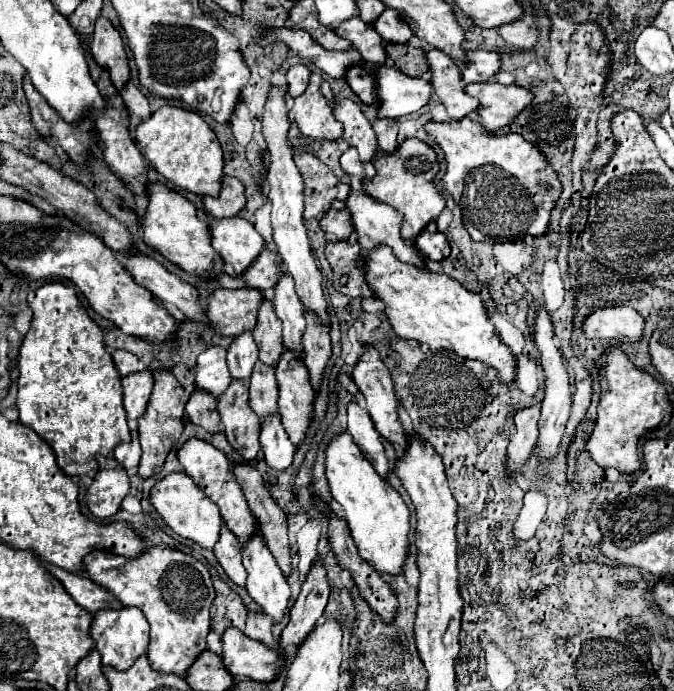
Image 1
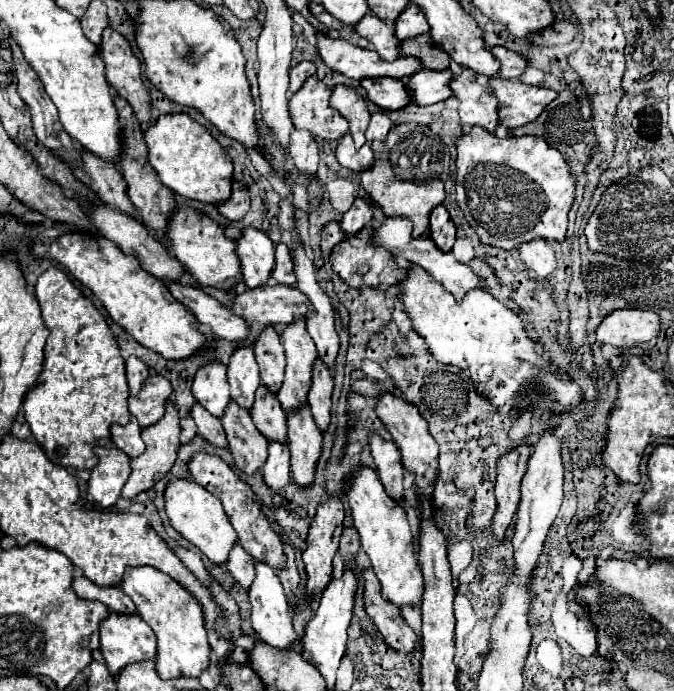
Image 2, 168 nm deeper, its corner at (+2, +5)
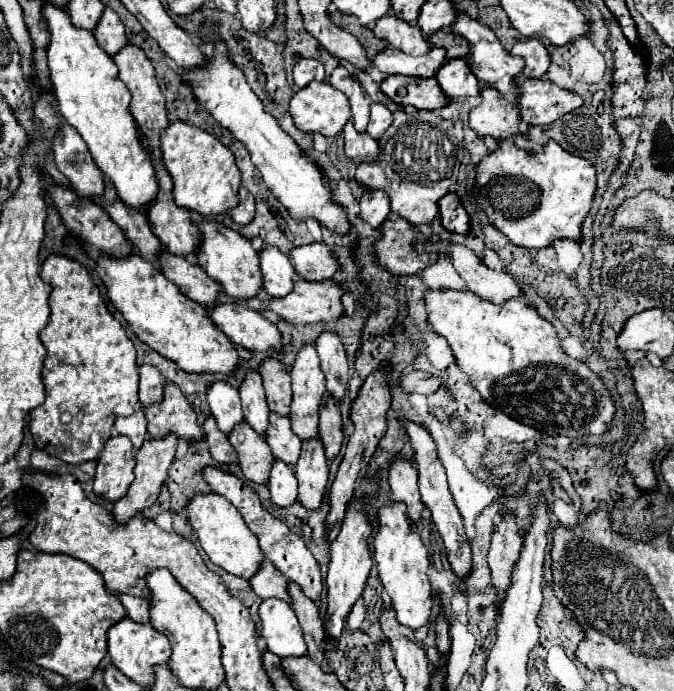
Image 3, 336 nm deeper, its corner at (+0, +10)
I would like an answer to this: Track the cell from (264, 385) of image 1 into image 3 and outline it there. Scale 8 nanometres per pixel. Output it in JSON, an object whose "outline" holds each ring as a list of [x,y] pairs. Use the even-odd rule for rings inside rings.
{"outline":[[[271,412],[265,438],[267,438],[267,444],[271,446],[275,458],[285,460],[291,466],[297,462],[301,442],[299,442],[299,436],[295,436],[295,432],[291,430],[289,416],[277,416],[275,412]]]}

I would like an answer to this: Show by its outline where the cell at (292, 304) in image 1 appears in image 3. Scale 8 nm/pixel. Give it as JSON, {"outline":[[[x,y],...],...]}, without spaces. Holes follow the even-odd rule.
{"outline":[[[303,344],[303,348],[297,352],[293,368],[293,400],[291,400],[291,426],[293,432],[301,438],[313,438],[317,436],[317,424],[319,424],[319,406],[325,394],[325,376],[319,366],[319,356],[315,346]]]}

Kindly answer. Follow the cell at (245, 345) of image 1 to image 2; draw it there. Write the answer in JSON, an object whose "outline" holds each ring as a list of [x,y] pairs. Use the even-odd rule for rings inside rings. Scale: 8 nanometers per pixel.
{"outline":[[[239,347],[231,355],[227,377],[229,377],[229,385],[231,385],[231,399],[239,407],[251,411],[255,391],[261,385],[255,353],[251,347]]]}

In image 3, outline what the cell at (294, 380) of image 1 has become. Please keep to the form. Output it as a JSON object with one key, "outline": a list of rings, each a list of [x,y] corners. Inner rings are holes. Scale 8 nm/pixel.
{"outline":[[[321,438],[313,440],[303,440],[301,456],[295,466],[295,476],[299,480],[299,502],[305,508],[317,508],[321,504],[327,476],[329,476],[329,466],[325,458],[325,448]]]}

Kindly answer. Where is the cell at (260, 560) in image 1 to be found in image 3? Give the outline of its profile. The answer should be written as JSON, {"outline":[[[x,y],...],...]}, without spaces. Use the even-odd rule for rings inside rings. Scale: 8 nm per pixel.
{"outline":[[[265,598],[259,606],[259,618],[261,636],[273,654],[285,658],[303,656],[307,652],[303,632],[289,602],[279,598]]]}

